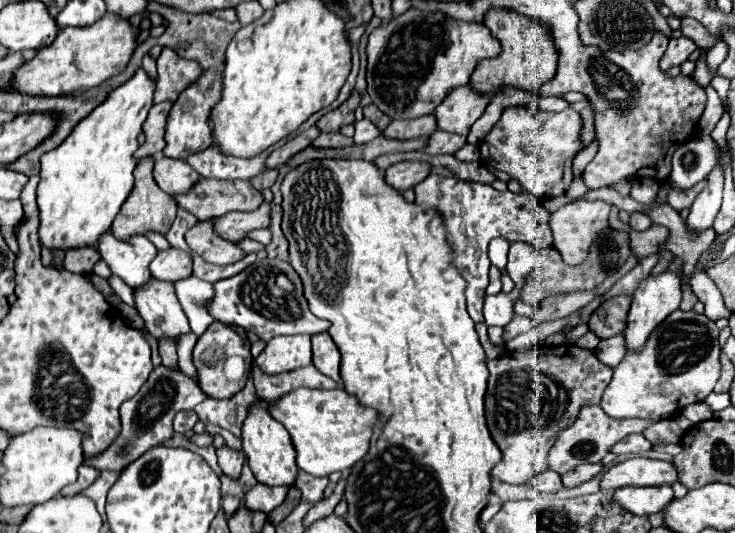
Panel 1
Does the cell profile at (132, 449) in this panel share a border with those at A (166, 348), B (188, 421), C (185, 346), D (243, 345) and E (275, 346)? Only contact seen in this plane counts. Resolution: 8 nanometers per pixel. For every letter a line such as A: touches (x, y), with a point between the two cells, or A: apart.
A: touches (169, 366)
B: touches (175, 415)
C: touches (186, 373)
D: touches (201, 389)
E: apart

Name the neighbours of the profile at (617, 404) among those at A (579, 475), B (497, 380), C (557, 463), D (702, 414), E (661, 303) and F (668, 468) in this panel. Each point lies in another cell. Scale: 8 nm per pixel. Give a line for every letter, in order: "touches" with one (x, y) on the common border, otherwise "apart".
A: apart
B: touches (606, 385)
C: touches (623, 418)
D: touches (689, 404)
E: touches (652, 331)
F: apart

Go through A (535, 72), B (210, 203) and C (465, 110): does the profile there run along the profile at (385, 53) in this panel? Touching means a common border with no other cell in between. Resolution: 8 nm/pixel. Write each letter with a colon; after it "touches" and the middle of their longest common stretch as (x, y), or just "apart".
A: touches (488, 57)
B: apart
C: touches (449, 92)

